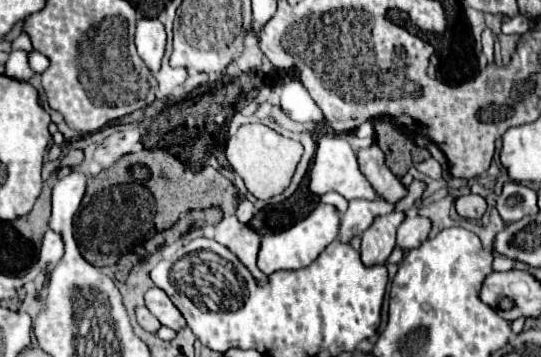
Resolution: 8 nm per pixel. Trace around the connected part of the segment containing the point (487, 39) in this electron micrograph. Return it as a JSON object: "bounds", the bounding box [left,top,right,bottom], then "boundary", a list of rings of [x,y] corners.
{"bounds":[482,28,495,64],"boundary":[[[485,28],[485,32],[482,34],[482,52],[487,56],[489,64],[494,59],[494,42],[495,36],[493,36],[493,30],[491,28]]]}

